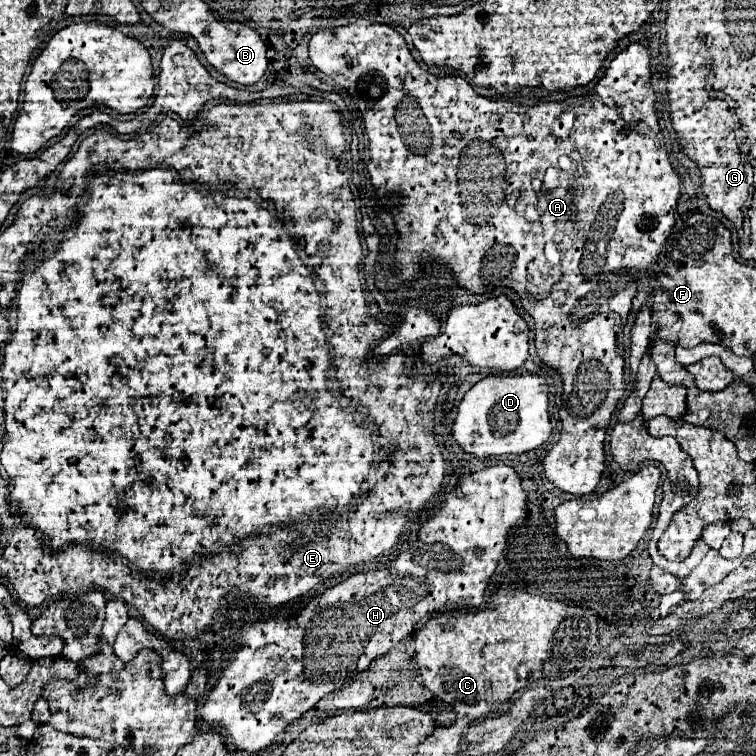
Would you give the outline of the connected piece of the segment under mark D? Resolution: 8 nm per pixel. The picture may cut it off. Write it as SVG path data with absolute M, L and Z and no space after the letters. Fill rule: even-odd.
M488 374L480 382L476 382L468 394L462 398L458 406L458 416L452 426L452 434L456 442L470 454L478 458L488 458L488 456L502 456L502 454L522 454L536 450L542 446L550 432L550 416L548 416L548 380L546 376L538 374Z

